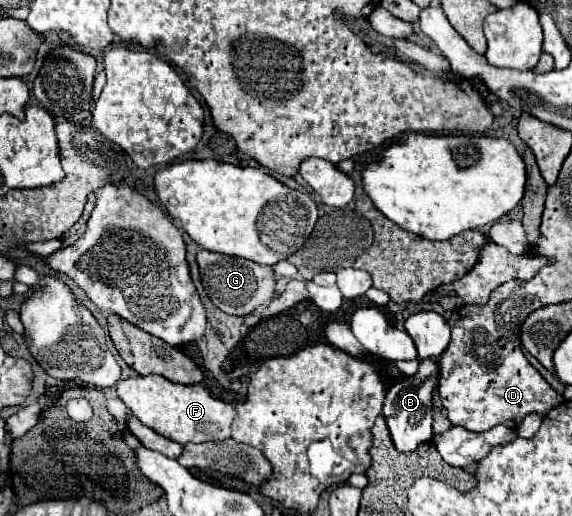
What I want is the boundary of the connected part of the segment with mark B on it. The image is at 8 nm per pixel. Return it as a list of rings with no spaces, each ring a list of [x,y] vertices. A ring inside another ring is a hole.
[[[422,360],[414,376],[406,376],[404,380],[398,380],[388,390],[382,414],[396,450],[412,452],[420,444],[432,438],[432,398],[436,386],[438,386],[438,364],[434,360]]]

